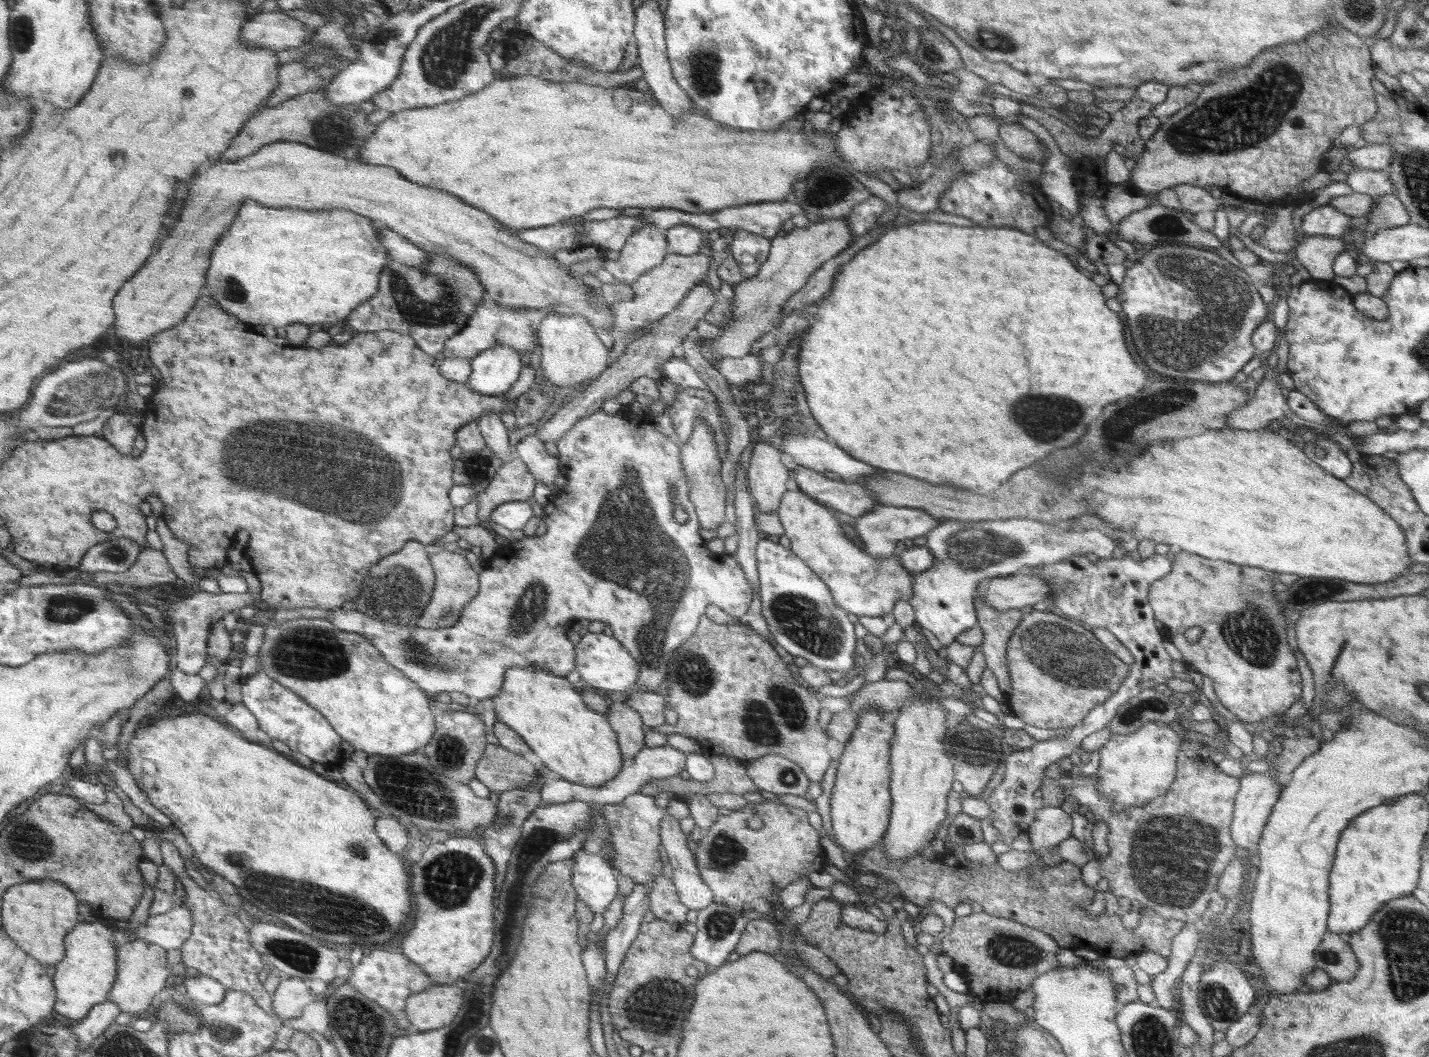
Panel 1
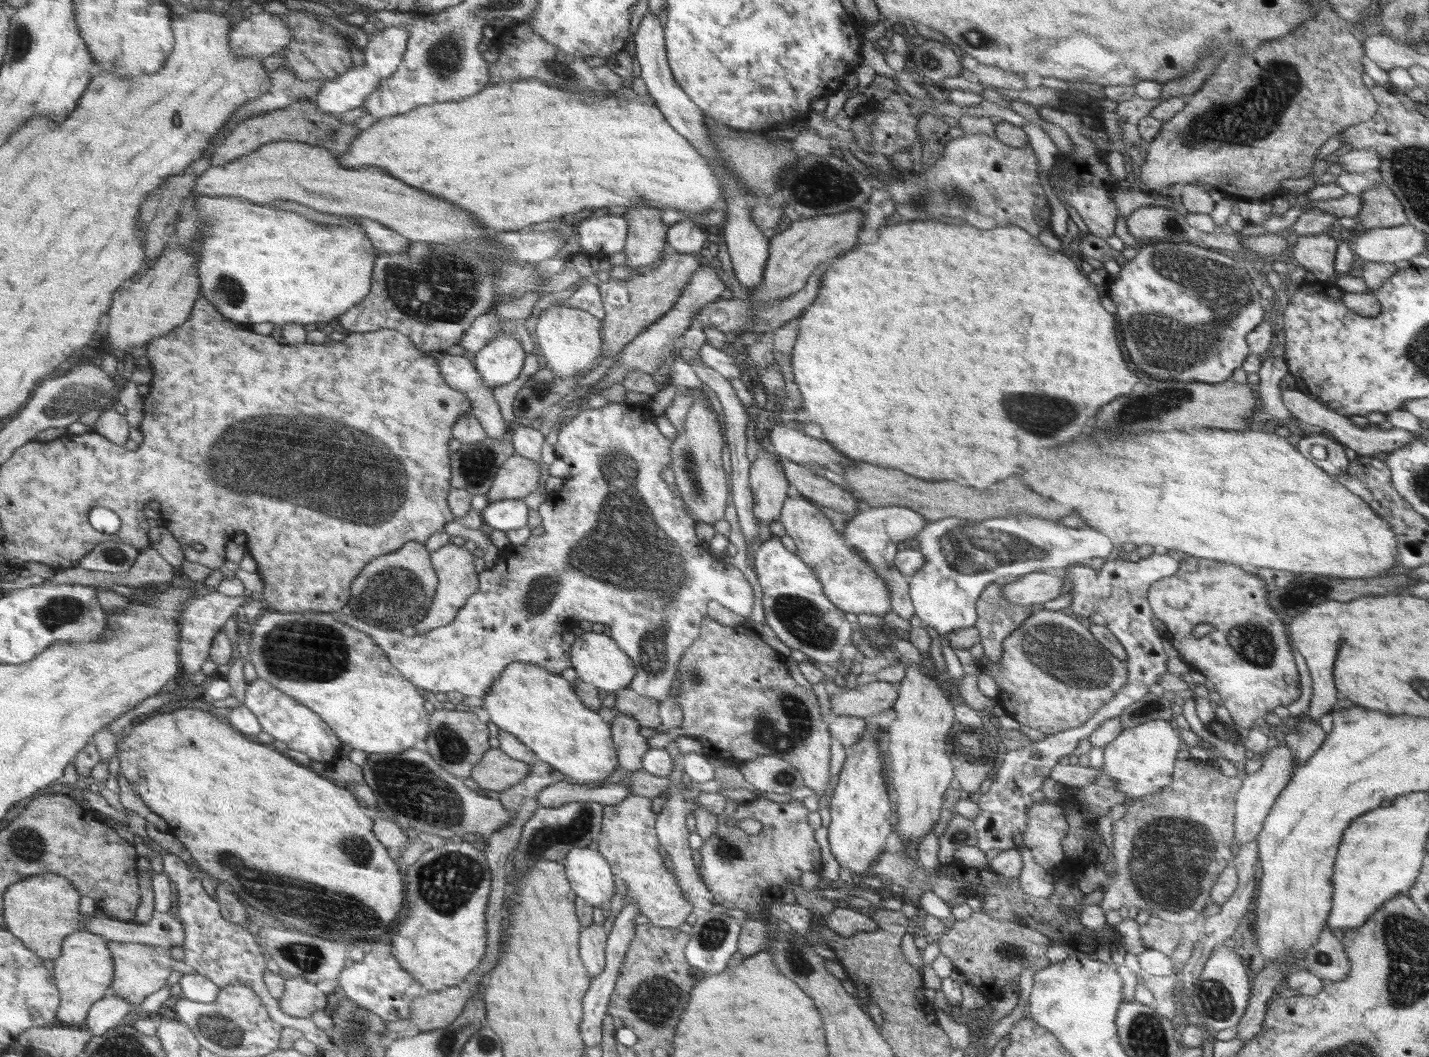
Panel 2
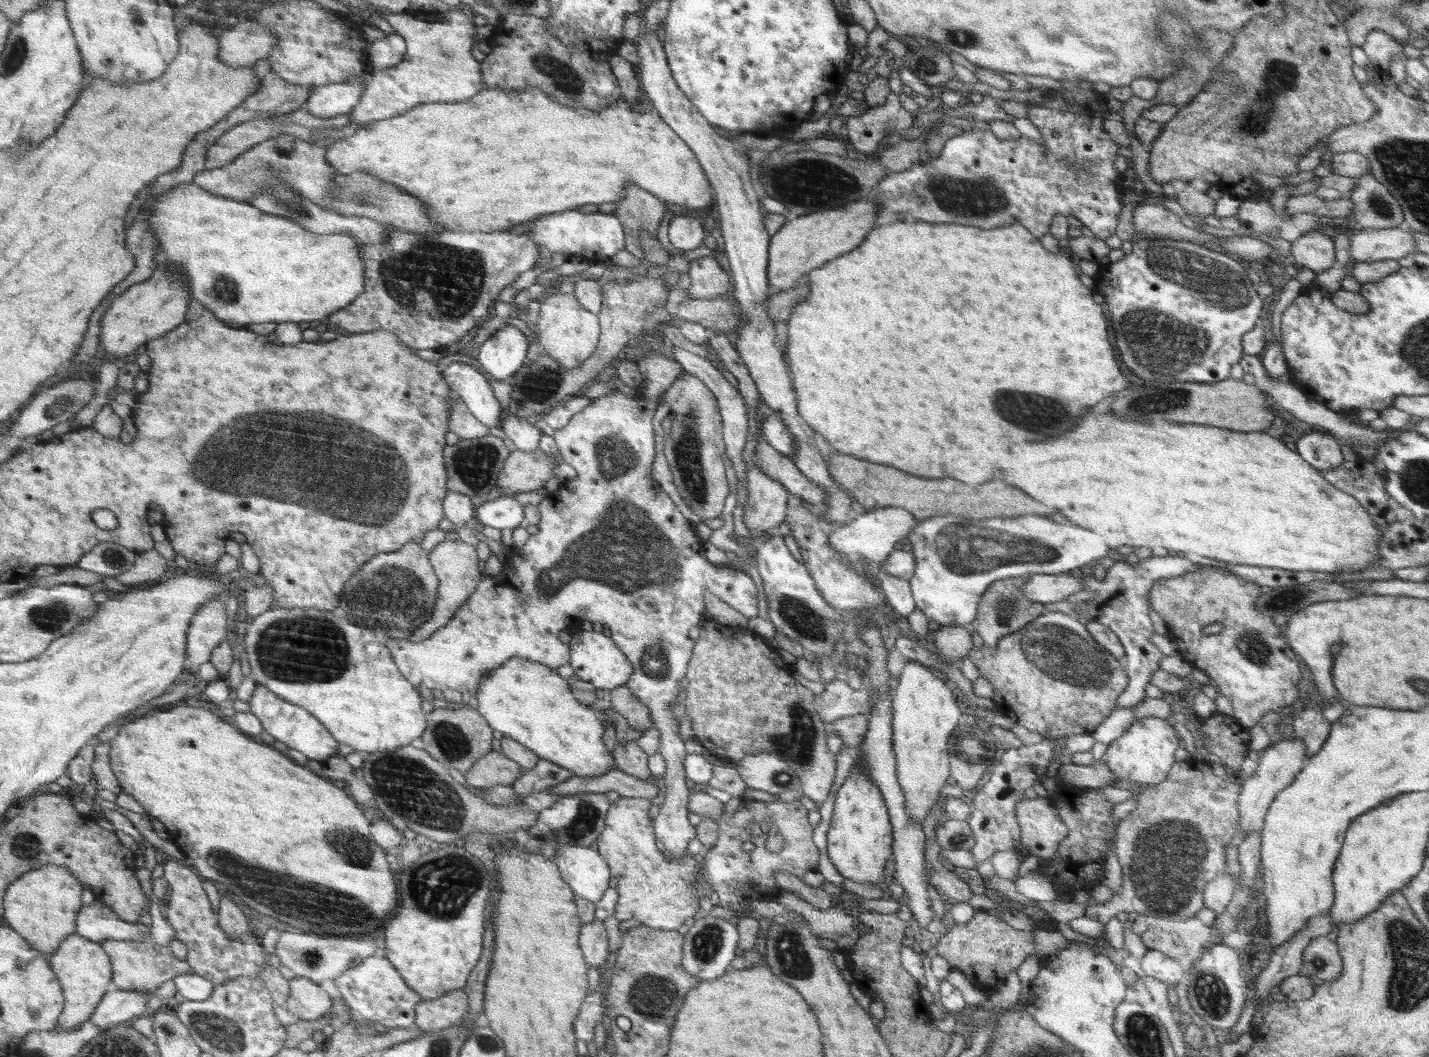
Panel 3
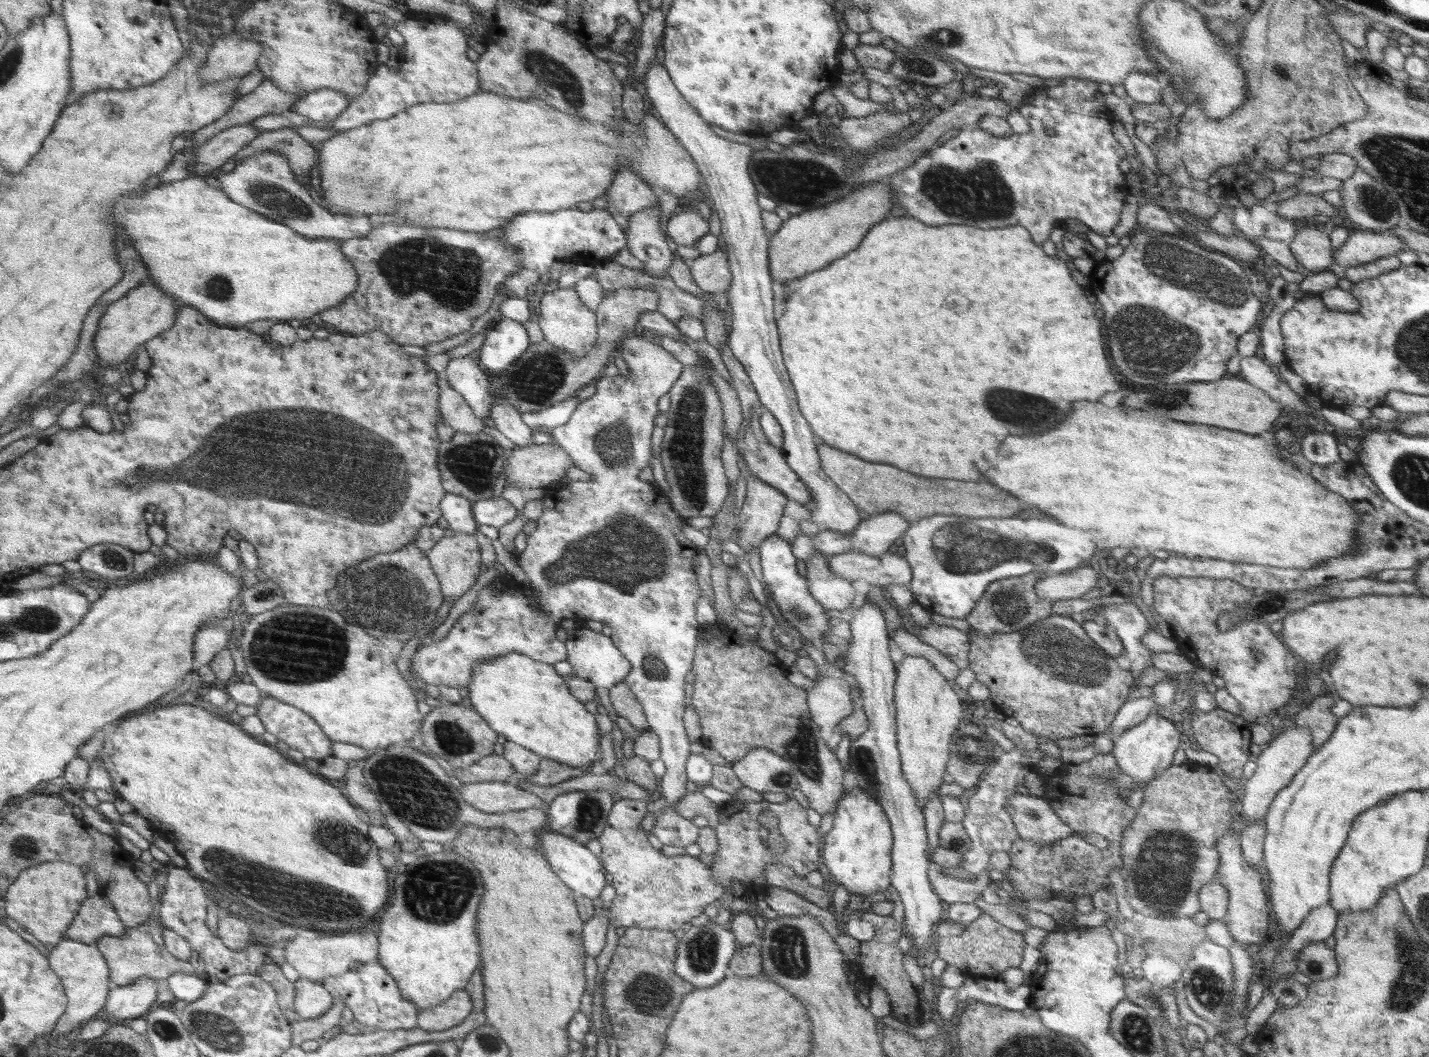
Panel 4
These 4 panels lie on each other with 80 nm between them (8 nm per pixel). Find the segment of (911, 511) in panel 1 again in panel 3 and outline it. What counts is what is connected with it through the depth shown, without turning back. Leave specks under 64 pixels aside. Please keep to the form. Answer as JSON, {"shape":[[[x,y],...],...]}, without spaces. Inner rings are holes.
{"shape":[[[885,507],[868,511],[864,515],[856,515],[848,523],[832,529],[830,543],[836,552],[850,557],[865,556],[878,566],[894,551],[896,542],[902,541],[907,534],[919,523],[915,516],[902,508]],[[881,572],[878,583],[884,590],[887,607],[892,613],[906,618],[916,610],[915,600],[906,580]]]}

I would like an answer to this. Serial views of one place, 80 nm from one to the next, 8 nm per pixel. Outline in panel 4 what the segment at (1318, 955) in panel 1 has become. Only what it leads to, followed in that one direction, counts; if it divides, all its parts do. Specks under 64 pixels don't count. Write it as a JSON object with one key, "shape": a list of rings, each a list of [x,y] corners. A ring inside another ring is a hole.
{"shape":[[[1314,942],[1301,948],[1296,957],[1297,972],[1310,978],[1312,984],[1329,980],[1338,972],[1335,949],[1330,949],[1323,942]]]}

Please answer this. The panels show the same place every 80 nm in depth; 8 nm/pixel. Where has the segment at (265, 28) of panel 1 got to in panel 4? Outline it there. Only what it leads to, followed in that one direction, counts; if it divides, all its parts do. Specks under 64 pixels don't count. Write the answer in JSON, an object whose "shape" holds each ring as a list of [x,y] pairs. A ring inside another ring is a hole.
{"shape":[[[235,32],[224,34],[214,42],[207,65],[201,68],[199,76],[209,82],[225,78],[244,79],[252,69],[256,69],[261,52],[261,44],[255,40],[242,38]]]}

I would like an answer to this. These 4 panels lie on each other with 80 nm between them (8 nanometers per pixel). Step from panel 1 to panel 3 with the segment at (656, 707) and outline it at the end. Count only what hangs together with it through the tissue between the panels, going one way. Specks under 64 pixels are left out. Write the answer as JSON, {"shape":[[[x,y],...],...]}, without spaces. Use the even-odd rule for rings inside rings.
{"shape":[[[626,685],[612,689],[607,694],[610,696],[611,708],[626,718],[630,728],[644,732],[654,726],[651,709]]]}

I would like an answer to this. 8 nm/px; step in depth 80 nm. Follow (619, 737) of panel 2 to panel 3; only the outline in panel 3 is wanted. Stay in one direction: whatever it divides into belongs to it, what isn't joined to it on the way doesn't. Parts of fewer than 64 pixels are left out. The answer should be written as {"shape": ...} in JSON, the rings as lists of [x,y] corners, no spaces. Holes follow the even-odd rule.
{"shape":[[[630,741],[626,745],[619,745],[616,742],[613,746],[616,755],[616,766],[630,776],[646,780],[653,776],[647,765],[649,756],[637,745],[636,741]]]}

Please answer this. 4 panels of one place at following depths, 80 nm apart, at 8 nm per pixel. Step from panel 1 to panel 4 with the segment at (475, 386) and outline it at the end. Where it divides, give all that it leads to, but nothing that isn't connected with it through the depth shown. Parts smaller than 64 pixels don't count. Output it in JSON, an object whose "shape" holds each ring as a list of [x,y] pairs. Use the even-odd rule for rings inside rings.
{"shape":[[[499,317],[475,356],[484,369],[499,377],[520,360],[528,347],[528,336],[522,323]]]}

